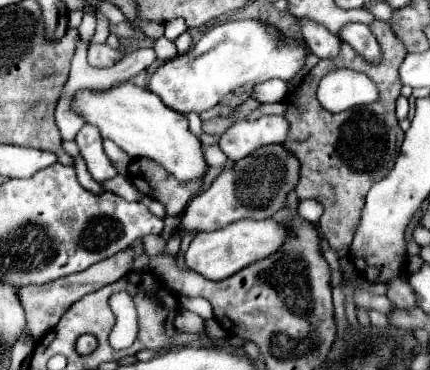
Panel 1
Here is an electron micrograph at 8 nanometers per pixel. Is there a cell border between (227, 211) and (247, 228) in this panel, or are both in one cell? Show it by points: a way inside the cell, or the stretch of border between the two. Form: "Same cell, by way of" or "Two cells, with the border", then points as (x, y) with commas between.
Two cells, with the border (195, 234), (202, 231), (217, 231), (242, 219), (262, 220), (272, 218)

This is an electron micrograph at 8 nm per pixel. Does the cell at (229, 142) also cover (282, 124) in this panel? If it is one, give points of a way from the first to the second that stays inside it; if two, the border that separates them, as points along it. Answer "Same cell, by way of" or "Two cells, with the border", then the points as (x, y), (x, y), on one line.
Same cell, by way of (253, 132)

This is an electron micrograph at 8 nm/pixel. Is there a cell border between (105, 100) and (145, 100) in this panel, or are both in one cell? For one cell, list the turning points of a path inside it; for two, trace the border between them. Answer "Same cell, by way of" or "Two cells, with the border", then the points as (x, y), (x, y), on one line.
Same cell, by way of (125, 97)

